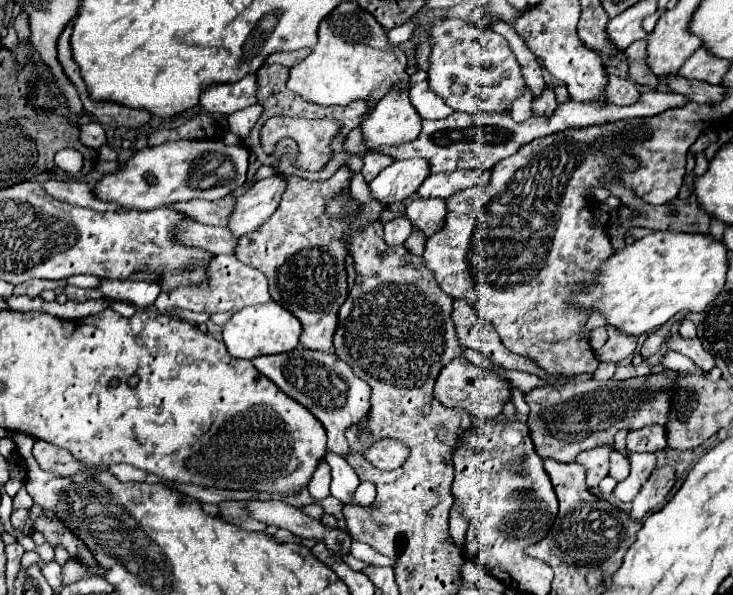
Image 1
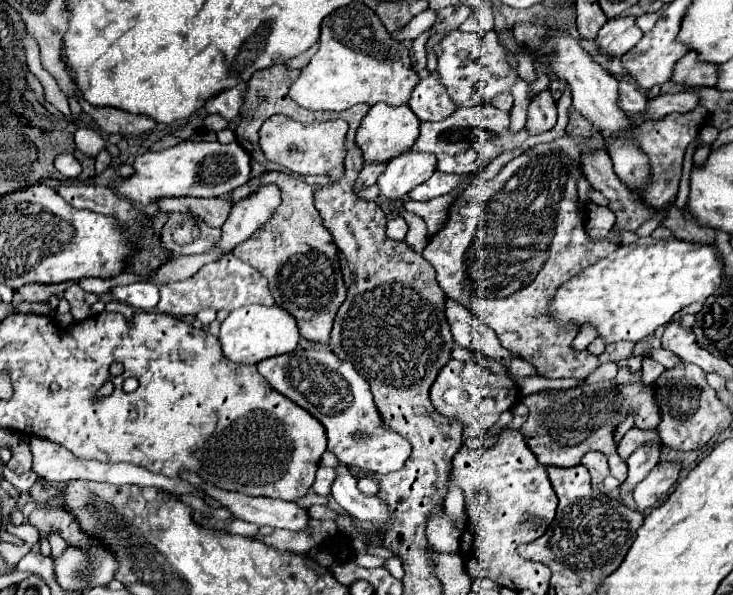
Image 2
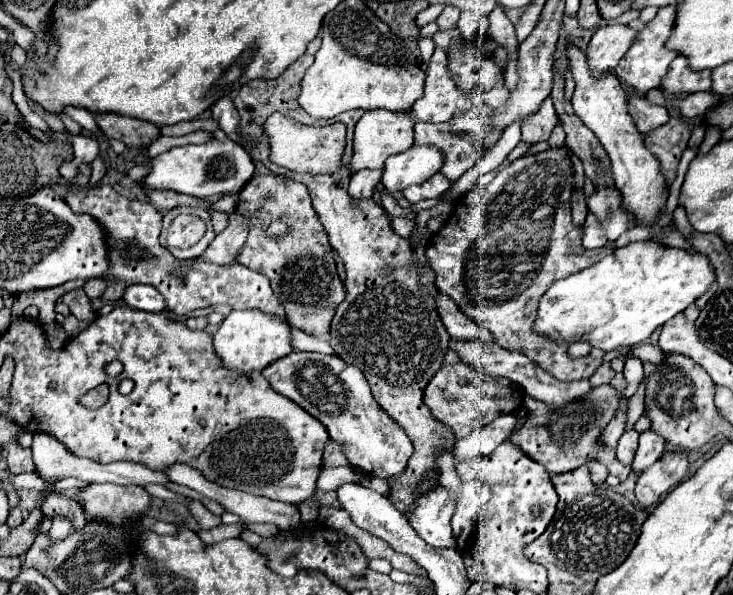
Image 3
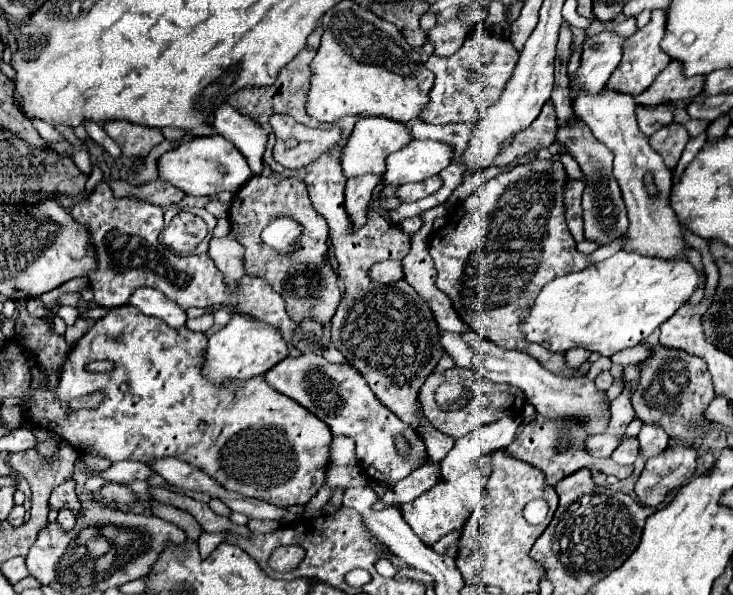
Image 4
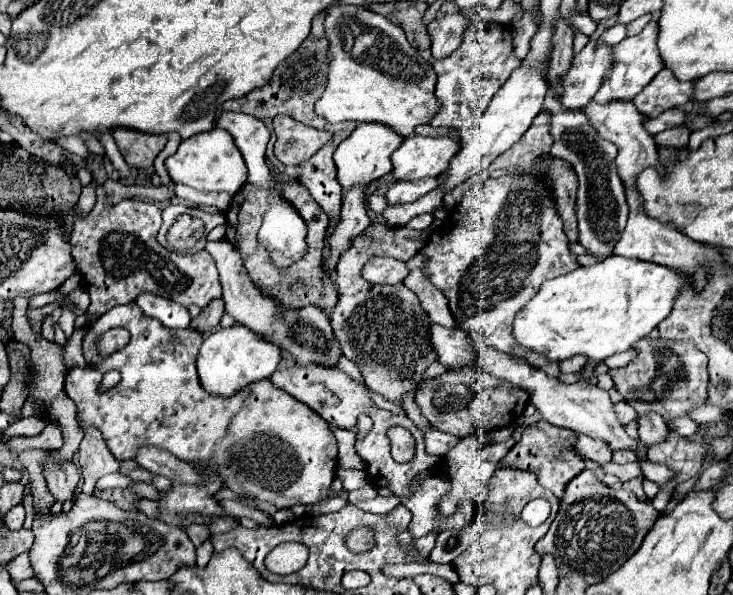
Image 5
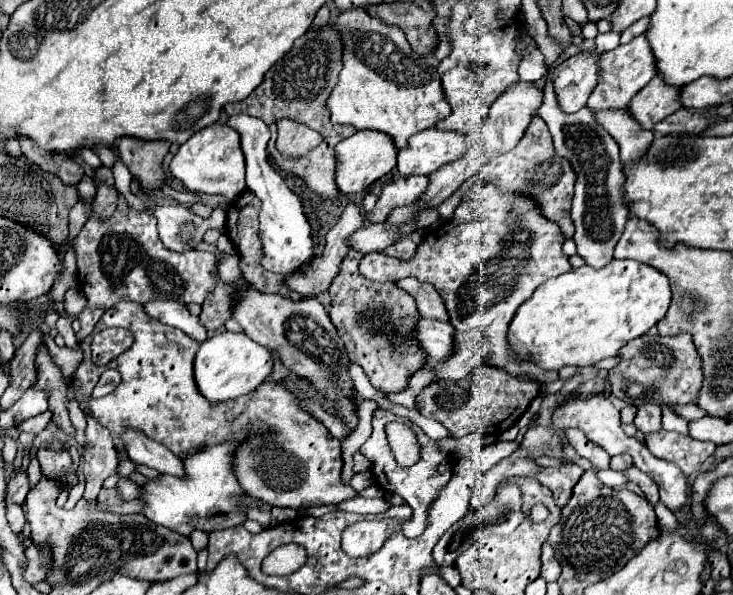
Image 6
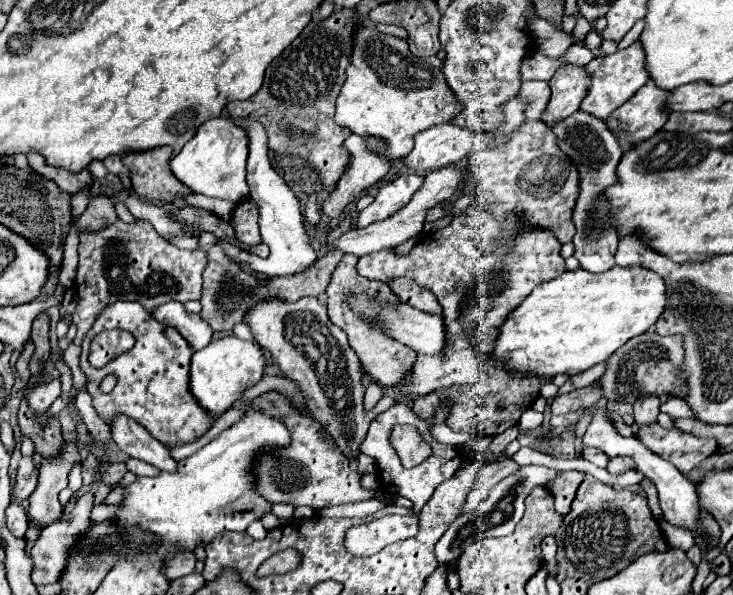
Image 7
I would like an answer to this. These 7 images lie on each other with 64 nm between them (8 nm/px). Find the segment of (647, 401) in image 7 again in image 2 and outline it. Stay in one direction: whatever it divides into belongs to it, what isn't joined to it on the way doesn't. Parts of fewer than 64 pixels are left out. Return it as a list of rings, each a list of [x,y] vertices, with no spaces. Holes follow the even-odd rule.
[[[660,446],[658,448],[638,448],[638,452],[633,452],[632,456],[626,460],[628,462],[628,478],[620,484],[620,494],[630,494],[642,482],[648,472],[660,462]]]

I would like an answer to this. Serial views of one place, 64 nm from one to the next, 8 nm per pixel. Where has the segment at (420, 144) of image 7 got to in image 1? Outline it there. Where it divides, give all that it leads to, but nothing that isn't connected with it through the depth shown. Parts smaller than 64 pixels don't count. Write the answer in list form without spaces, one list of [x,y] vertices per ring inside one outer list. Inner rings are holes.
[[[396,160],[368,184],[368,190],[380,204],[402,202],[420,188],[428,174],[430,170],[424,160]]]

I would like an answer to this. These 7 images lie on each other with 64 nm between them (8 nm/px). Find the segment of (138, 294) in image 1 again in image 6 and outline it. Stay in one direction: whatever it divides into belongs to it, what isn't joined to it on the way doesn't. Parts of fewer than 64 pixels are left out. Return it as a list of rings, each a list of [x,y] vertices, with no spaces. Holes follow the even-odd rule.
[[[150,300],[144,304],[144,310],[148,316],[160,320],[162,324],[168,324],[172,328],[180,328],[194,340],[204,342],[206,340],[206,328],[198,322],[196,316],[188,312],[188,308],[182,302],[174,300]]]

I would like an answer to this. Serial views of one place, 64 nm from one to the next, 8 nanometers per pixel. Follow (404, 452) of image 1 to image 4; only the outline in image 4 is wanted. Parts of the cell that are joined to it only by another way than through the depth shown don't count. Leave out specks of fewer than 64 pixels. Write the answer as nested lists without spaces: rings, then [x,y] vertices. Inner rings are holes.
[[[306,352],[284,358],[270,368],[264,378],[274,390],[296,400],[300,406],[326,422],[334,436],[352,438],[356,442],[356,458],[372,480],[394,486],[424,462],[424,442],[418,438],[418,434],[414,434],[406,422],[398,420],[378,402],[364,376],[350,364],[332,364],[324,356]],[[398,436],[406,438],[410,446],[408,454],[400,454],[396,450]]]

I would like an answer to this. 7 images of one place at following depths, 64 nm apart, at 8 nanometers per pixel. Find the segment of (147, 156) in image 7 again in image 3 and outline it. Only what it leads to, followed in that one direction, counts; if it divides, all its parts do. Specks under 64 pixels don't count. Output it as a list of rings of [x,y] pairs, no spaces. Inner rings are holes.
[[[104,112],[104,114],[94,114],[96,124],[108,138],[122,140],[126,146],[132,148],[146,148],[154,138],[160,136],[160,130],[156,124],[130,118],[130,116],[120,116],[114,112]]]

